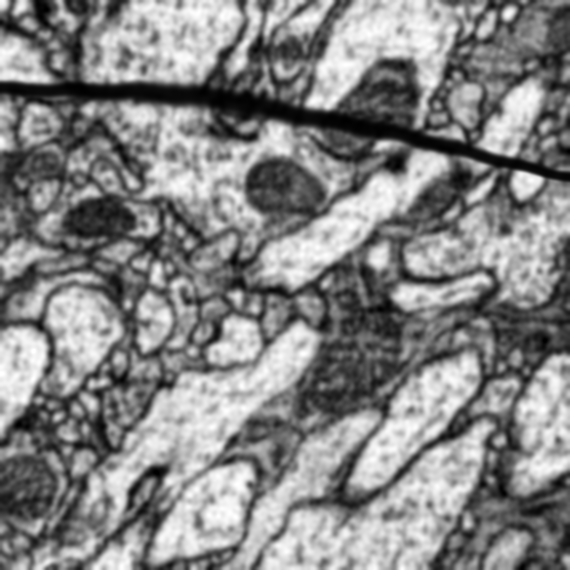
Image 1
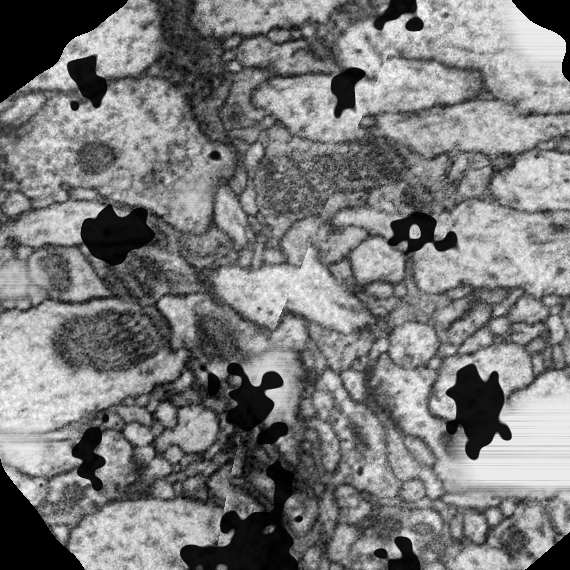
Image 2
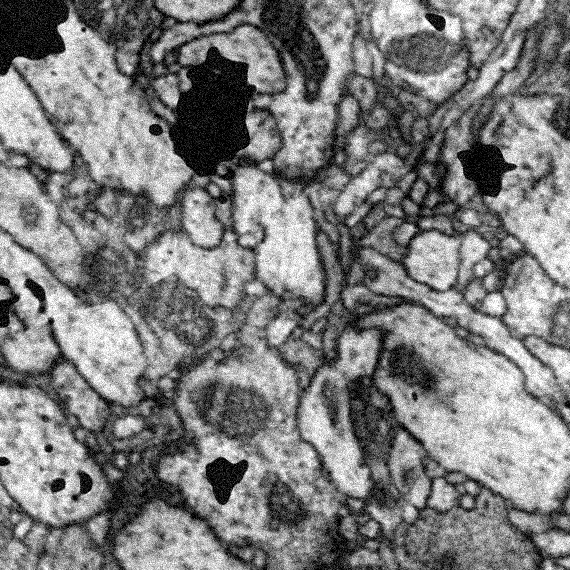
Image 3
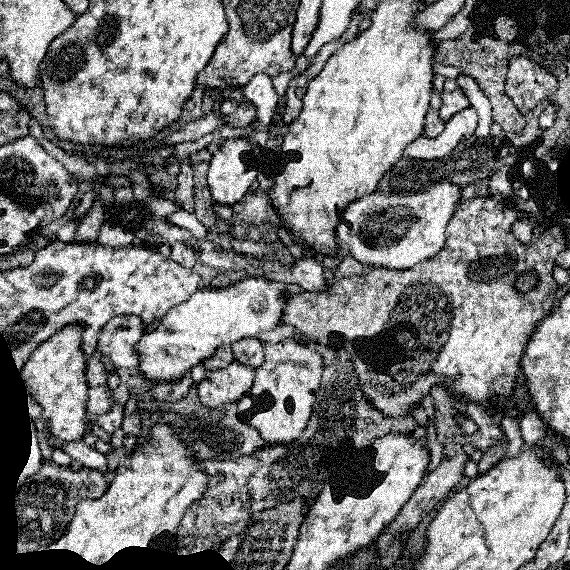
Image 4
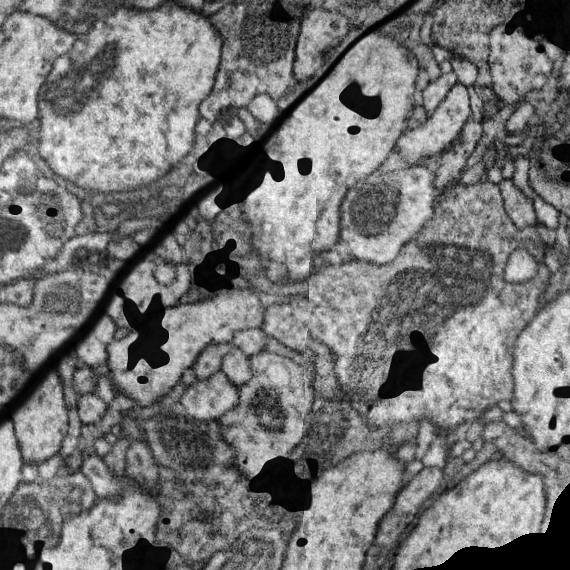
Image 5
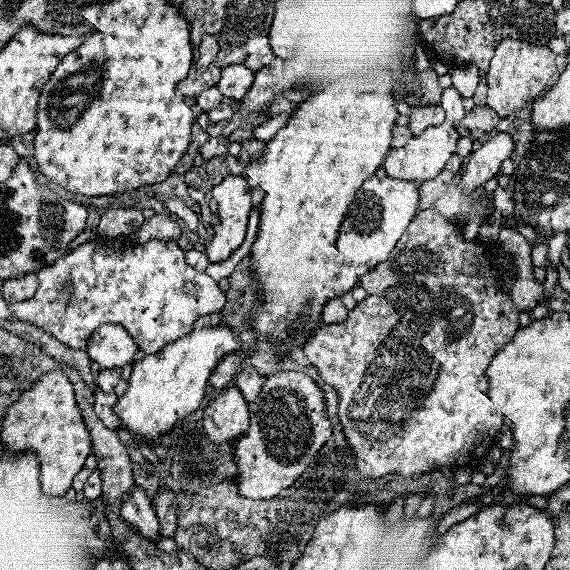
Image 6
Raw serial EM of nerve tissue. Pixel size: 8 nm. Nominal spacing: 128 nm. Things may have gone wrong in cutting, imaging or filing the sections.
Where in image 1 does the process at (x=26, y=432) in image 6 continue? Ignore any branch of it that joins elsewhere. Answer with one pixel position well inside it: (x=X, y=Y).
(x=85, y=324)

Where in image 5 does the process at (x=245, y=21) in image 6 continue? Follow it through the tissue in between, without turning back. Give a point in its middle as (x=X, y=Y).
(x=260, y=30)

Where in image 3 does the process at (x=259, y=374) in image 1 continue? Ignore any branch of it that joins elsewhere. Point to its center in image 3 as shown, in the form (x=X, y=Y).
(x=104, y=114)

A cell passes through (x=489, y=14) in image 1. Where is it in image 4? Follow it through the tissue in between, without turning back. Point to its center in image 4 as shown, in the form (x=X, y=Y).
(x=439, y=13)

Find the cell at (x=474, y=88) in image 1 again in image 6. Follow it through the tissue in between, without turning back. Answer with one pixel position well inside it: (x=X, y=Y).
(x=422, y=117)

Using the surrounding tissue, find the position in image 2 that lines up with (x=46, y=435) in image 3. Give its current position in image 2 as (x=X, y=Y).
(x=310, y=4)

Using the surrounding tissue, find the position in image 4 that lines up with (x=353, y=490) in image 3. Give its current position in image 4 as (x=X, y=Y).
(x=479, y=185)

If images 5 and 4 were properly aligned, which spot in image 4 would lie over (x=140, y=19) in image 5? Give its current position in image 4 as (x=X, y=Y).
(x=134, y=2)

